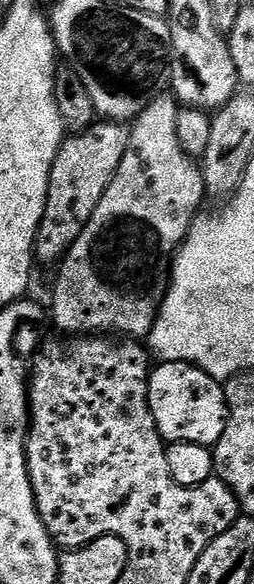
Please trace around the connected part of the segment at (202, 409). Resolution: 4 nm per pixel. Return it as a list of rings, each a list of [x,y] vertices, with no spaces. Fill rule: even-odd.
[[[159,362],[151,370],[148,390],[154,427],[167,444],[191,443],[213,448],[224,433],[228,408],[223,384],[199,367],[190,363]]]

